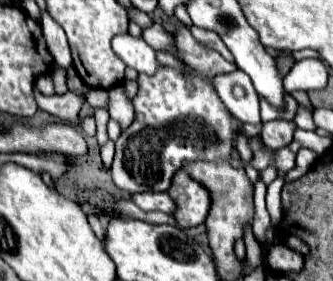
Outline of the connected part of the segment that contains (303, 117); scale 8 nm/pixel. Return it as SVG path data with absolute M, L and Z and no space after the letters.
M298 106L298 112L296 112L296 116L294 116L294 122L296 122L296 126L298 128L302 128L302 130L314 130L316 126L314 126L314 122L312 122L312 112L306 108L306 106Z

